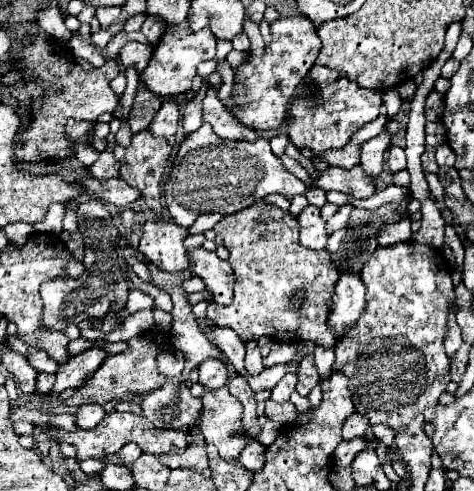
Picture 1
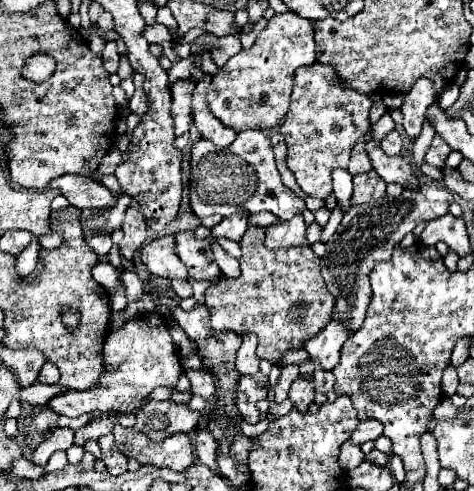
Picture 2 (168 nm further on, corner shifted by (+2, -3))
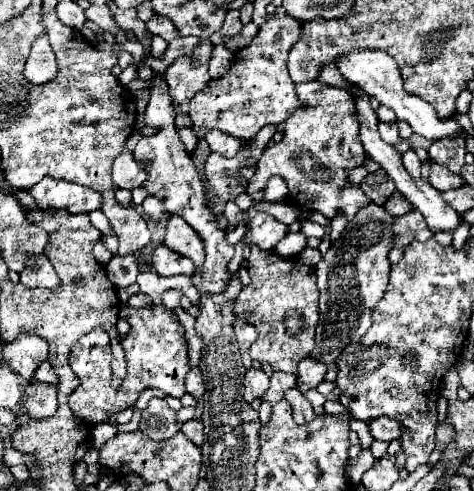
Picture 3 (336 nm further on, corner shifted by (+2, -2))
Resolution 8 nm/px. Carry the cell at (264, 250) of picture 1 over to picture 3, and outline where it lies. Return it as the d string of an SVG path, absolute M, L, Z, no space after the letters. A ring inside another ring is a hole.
M258 247L250 249L248 273L252 281L240 291L234 303L234 313L250 315L250 321L260 333L258 341L250 347L250 357L270 363L274 371L296 373L300 359L308 357L314 347L314 331L320 319L316 273L298 259L282 259L274 251L260 251Z

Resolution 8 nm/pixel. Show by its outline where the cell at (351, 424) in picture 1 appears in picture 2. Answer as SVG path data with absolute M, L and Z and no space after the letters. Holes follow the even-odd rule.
M362 420L358 422L356 430L352 432L352 444L364 444L368 440L376 440L382 434L382 424L378 420Z

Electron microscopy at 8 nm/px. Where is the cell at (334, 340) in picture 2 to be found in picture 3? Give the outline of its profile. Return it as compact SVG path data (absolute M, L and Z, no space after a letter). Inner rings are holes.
M302 359L298 363L298 383L296 383L296 389L300 393L308 393L310 389L316 389L322 381L324 381L324 375L326 375L326 365L322 361L316 361L316 359Z

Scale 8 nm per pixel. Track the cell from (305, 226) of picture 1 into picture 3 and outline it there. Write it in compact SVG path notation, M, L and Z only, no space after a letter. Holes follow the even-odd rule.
M260 212L252 221L248 221L248 229L246 229L242 241L246 245L258 245L262 251L272 251L276 243L287 234L287 225L282 225L268 213Z

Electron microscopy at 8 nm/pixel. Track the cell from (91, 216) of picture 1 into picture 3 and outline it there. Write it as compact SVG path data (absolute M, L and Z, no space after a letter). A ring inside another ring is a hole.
M102 241L96 242L96 245L94 245L93 247L92 253L96 260L103 265L107 265L113 257L113 254L105 247Z

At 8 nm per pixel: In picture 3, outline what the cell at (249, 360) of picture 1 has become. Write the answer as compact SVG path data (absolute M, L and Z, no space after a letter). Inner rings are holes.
M236 319L234 321L234 335L236 335L236 341L238 341L238 347L240 347L240 355L242 355L242 363L246 369L250 369L250 355L248 355L248 349L250 345L258 339L258 331L256 327L252 327L248 323L248 319Z

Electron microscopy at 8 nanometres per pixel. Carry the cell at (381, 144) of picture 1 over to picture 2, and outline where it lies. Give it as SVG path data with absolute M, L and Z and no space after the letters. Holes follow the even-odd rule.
M384 114L382 118L380 118L380 122L372 128L372 134L374 134L374 140L376 142L380 142L388 132L392 132L394 130L394 120L390 118L390 114Z

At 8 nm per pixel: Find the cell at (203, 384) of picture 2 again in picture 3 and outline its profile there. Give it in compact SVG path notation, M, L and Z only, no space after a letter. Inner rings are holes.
M192 367L188 371L188 375L186 375L186 391L196 399L200 399L204 395L204 381L202 381L202 373L200 373L198 367Z

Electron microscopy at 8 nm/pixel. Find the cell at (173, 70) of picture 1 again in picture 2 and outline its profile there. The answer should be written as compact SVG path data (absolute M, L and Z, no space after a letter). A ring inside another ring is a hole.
M194 56L182 58L182 60L174 62L172 68L168 70L168 80L174 82L174 80L186 80L186 78L190 78L192 68L194 68Z

